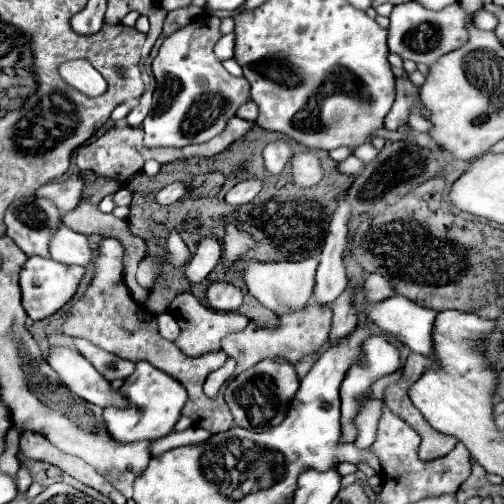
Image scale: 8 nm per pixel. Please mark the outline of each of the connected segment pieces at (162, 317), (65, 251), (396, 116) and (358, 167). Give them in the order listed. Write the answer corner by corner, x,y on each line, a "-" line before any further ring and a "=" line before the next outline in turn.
163,312
157,316
157,322
159,322
159,332
163,338
175,342
177,336
179,336
179,324
175,322
175,318
169,316
169,312
=
61,226
53,234
51,244
49,244
49,252
55,262
63,262
63,264
87,266
89,262
93,262
93,250
89,246
87,236
73,232
67,226
=
409,76
397,78
397,100
391,108
391,112
385,118
387,130
397,130
399,126
405,126
409,122
409,114
417,104
417,86
409,80
=
349,156
349,158
341,160
337,168
339,168
339,172
343,172
343,174
351,174
351,176
355,176
355,174
359,174
359,172
365,168
365,164
363,164
359,158

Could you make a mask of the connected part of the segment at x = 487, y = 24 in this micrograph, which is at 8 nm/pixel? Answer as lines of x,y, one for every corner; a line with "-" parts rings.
484,8
479,10
474,18
474,23
481,30
494,31
498,20
493,14
487,12

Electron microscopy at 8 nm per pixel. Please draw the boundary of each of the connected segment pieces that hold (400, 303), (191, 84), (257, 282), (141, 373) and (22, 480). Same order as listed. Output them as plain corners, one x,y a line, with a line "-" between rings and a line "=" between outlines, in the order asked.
391,296
379,304
371,304
367,310
367,320
377,326
379,330
387,332
393,340
399,340
401,344
409,346
413,352
423,354
433,358
433,344
431,344
431,332
433,332
433,324
435,324
435,316
439,314
439,310
431,310
425,306
419,306
411,300
407,300
405,296
=
207,16
207,22
195,20
163,40
159,54
153,60
153,74
157,80
153,92
155,106
141,124
145,132
143,144
149,148
183,148
187,144
207,142
223,132
227,120
231,120
239,106
249,100
247,80
243,76
231,76
213,54
213,46
221,38
219,24
219,18
=
315,258
301,260
301,262
249,262
243,270
245,284
249,292
269,310
275,314
279,312
293,312
295,308
305,308
315,286
315,270
319,262
=
137,362
135,372
125,380
121,390
125,398
129,400
131,408
127,410
105,408
103,412
107,432
111,434
113,440
121,444
137,442
137,440
157,440
157,438
167,436
173,430
175,422
179,420
181,408
185,406
185,400
187,400
187,392
181,386
181,382
177,382
163,370
151,366
149,362
=
21,466
21,468
19,468
19,472
17,472
17,476
15,476
15,480
17,480
17,490
19,490
19,494
21,494
21,496
25,496
27,488
29,488
29,486
31,486
31,482
33,482
33,478
31,478
29,470
27,470
25,466

